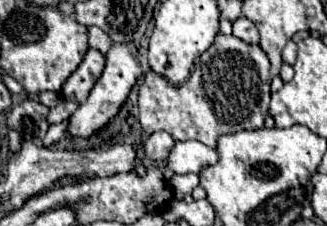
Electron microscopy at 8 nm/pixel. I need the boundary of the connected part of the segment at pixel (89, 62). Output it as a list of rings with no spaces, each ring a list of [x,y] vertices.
[[[89,49],[79,67],[71,73],[71,77],[63,83],[61,97],[65,101],[73,103],[85,103],[89,91],[93,89],[95,81],[101,77],[105,67],[105,55],[101,55],[97,49]]]

